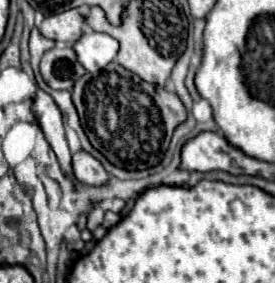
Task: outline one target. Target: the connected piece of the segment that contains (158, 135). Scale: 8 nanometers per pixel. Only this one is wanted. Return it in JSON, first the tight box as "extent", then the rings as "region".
{"extent":[73,62,187,170],"region":[[[117,62],[107,64],[97,76],[81,76],[73,88],[73,104],[91,144],[111,164],[127,170],[155,166],[161,160],[175,126],[187,118],[185,106],[175,92],[141,80]]]}

